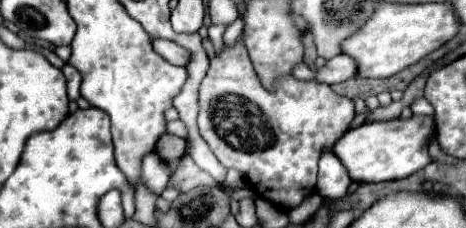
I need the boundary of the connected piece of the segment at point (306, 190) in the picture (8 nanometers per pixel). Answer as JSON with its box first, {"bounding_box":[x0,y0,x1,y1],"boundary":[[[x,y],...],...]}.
{"bounding_box":[197,39,355,209],"boundary":[[[203,39],[203,47],[209,55],[209,71],[199,89],[201,111],[197,117],[199,133],[209,143],[211,151],[221,159],[225,167],[233,167],[249,179],[251,189],[263,199],[269,199],[277,207],[295,209],[303,199],[311,197],[317,183],[317,161],[323,151],[333,151],[333,145],[341,135],[351,129],[355,119],[355,105],[349,97],[341,97],[331,91],[329,85],[317,81],[297,81],[295,77],[283,77],[273,93],[263,89],[247,49],[239,39],[233,47],[225,47],[221,55],[215,55],[209,39]]]}

